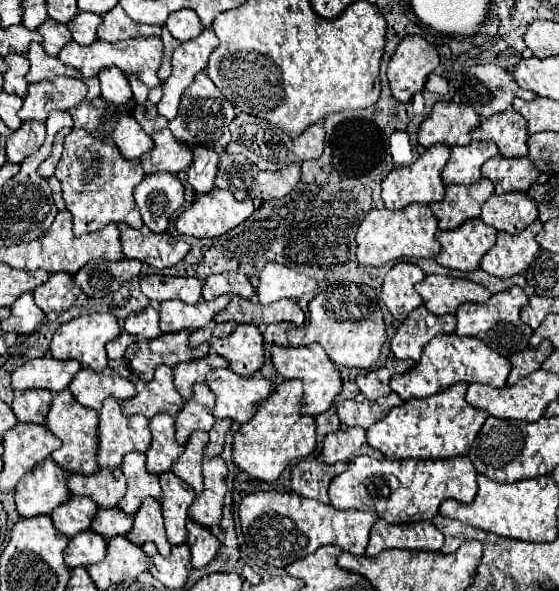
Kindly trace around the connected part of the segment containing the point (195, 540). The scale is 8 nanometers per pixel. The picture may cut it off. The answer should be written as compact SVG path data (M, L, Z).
M188 519L186 529L188 529L186 543L188 543L190 553L192 553L192 567L200 569L216 557L218 541L208 529L204 529L202 525L196 525L192 519Z

